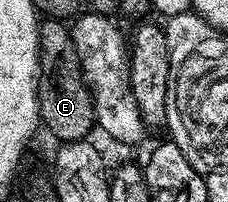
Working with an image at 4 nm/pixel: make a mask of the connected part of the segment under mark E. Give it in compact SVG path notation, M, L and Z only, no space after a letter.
M45 19L40 22L39 28L41 30L41 72L39 74L39 111L41 112L41 125L44 126L44 128L49 128L50 131L58 137L58 142L64 143L66 141L84 141L90 136L89 132L94 132L95 129L95 118L93 116L93 96L89 94L89 85L83 80L79 51L75 51L75 43L73 42L73 35L70 26L61 19Z

